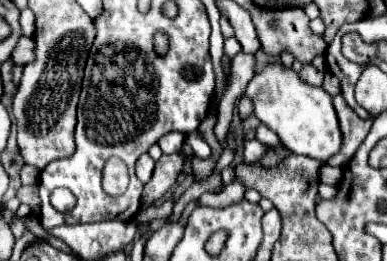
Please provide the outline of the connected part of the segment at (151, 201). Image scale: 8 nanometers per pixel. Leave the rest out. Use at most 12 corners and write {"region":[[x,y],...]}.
{"region":[[191,147],[163,154],[143,190],[143,208],[173,188]]}

